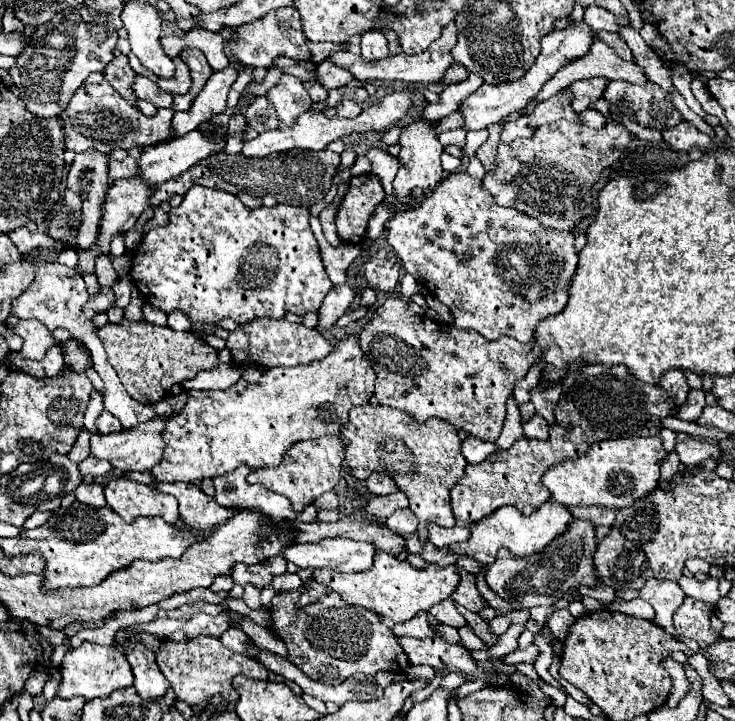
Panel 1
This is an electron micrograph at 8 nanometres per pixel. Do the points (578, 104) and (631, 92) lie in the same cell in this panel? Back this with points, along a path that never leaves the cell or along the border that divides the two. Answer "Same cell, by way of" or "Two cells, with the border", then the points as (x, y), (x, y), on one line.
Two cells, with the border (603, 95), (603, 92), (607, 87), (608, 81)

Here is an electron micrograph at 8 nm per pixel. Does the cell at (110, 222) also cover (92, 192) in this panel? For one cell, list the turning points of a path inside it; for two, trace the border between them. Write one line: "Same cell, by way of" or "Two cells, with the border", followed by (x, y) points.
Two cells, with the border (76, 247), (87, 249), (95, 243), (97, 234), (99, 233), (100, 209), (103, 205), (105, 194), (107, 193), (107, 190), (110, 187)

